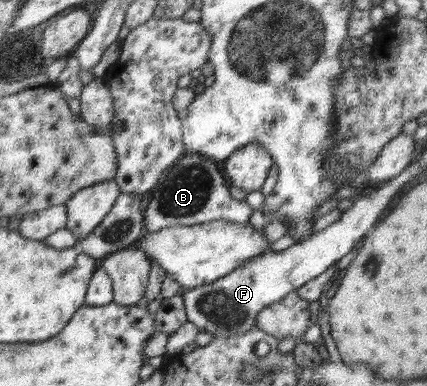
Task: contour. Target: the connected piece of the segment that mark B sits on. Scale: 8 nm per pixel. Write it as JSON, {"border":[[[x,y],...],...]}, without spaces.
{"border":[[[207,154],[183,155],[154,187],[155,193],[144,215],[144,232],[153,233],[165,227],[191,226],[215,220],[227,220],[240,224],[249,223],[253,209],[245,200],[232,199],[223,175],[218,171],[216,160]]]}

